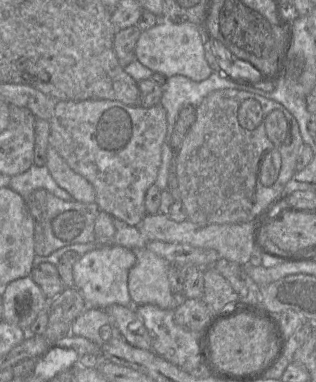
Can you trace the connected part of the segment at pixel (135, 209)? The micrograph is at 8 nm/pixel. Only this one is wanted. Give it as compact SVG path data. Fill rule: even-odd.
M109 99L61 100L49 122L49 145L92 184L100 210L137 226L147 214L146 192L155 184L161 166L167 133L165 108L161 104L142 107Z

